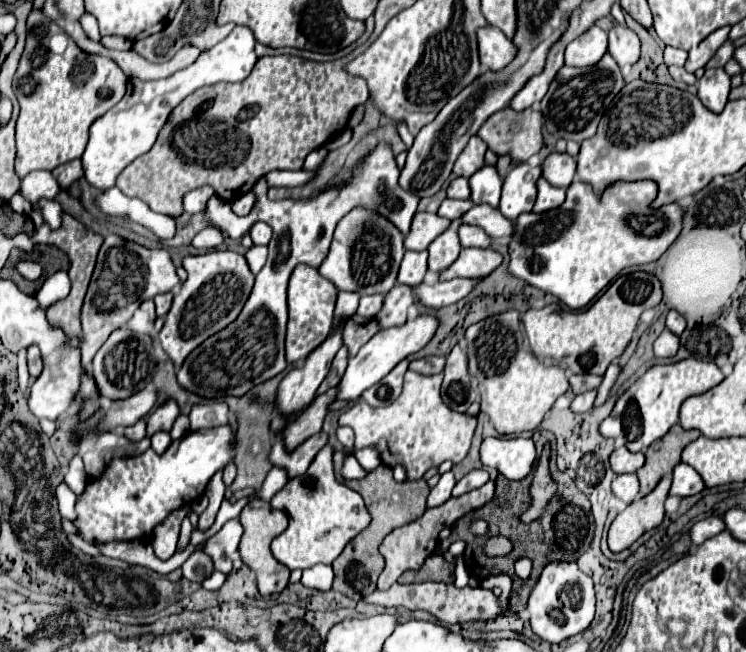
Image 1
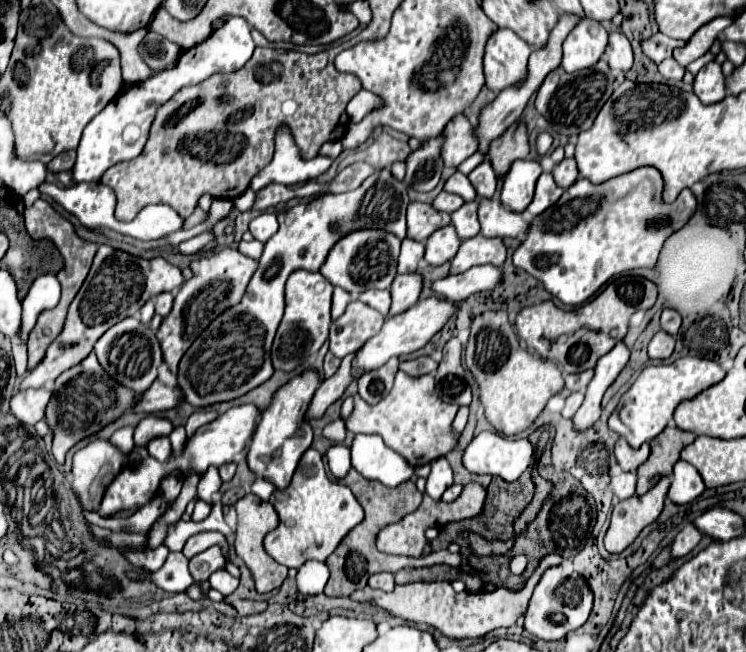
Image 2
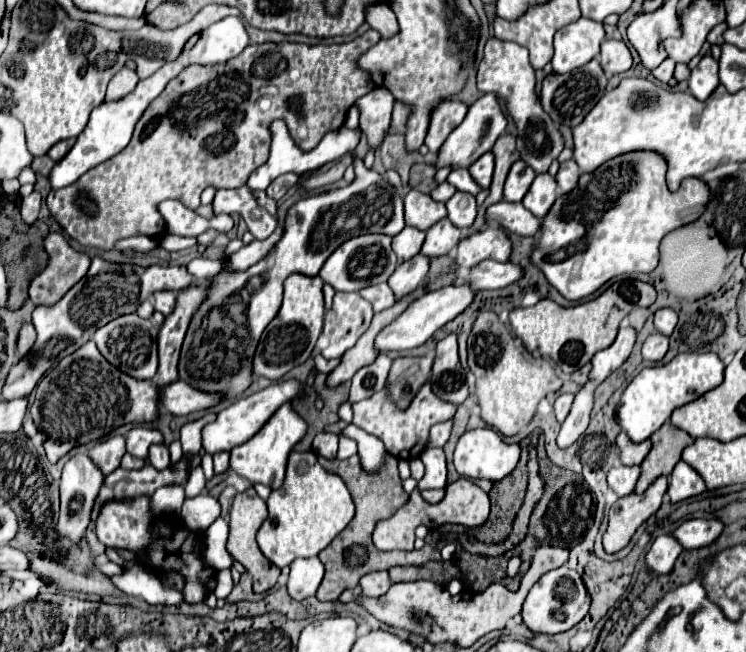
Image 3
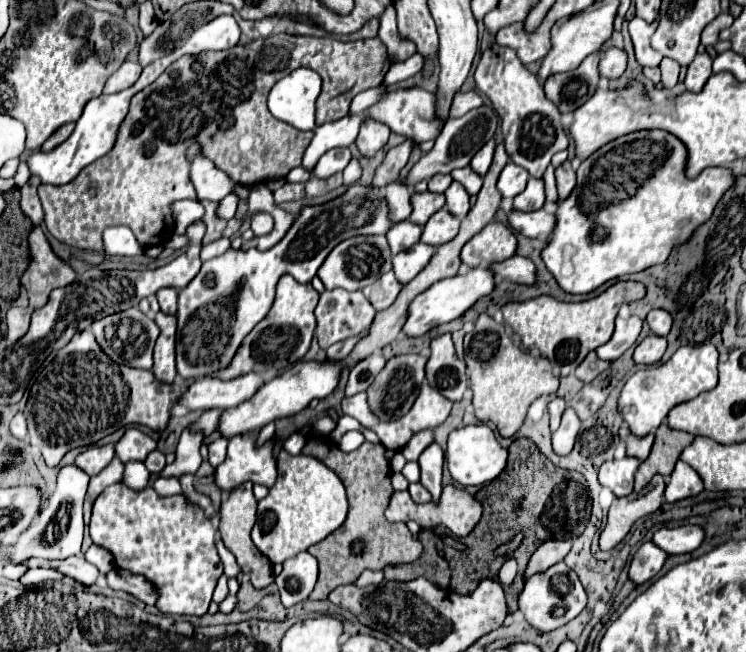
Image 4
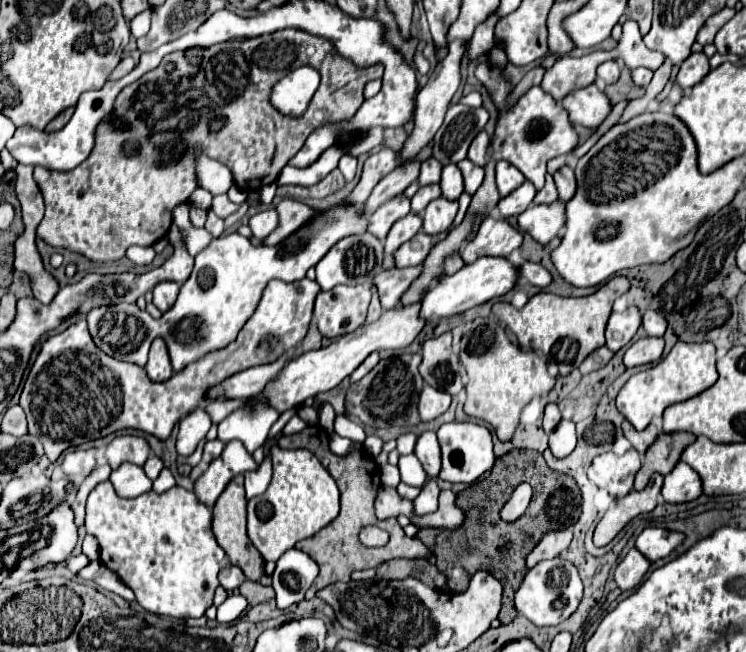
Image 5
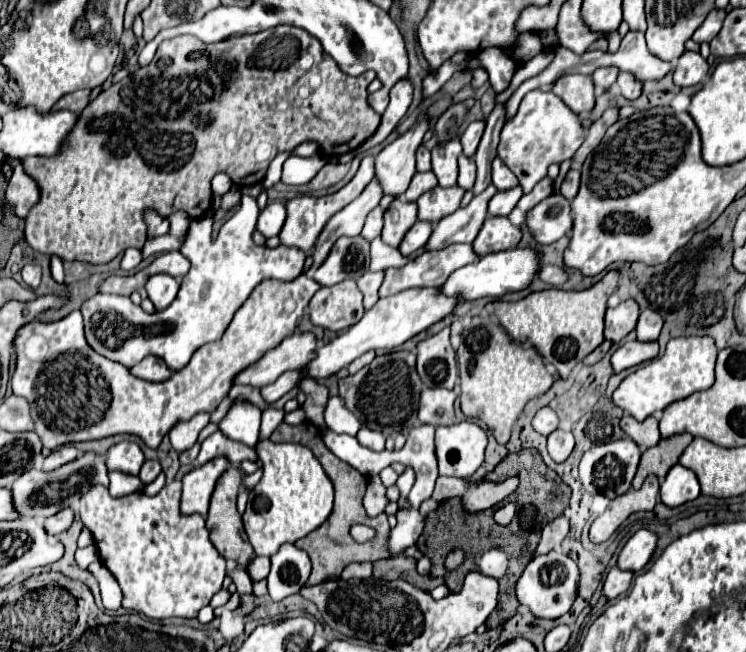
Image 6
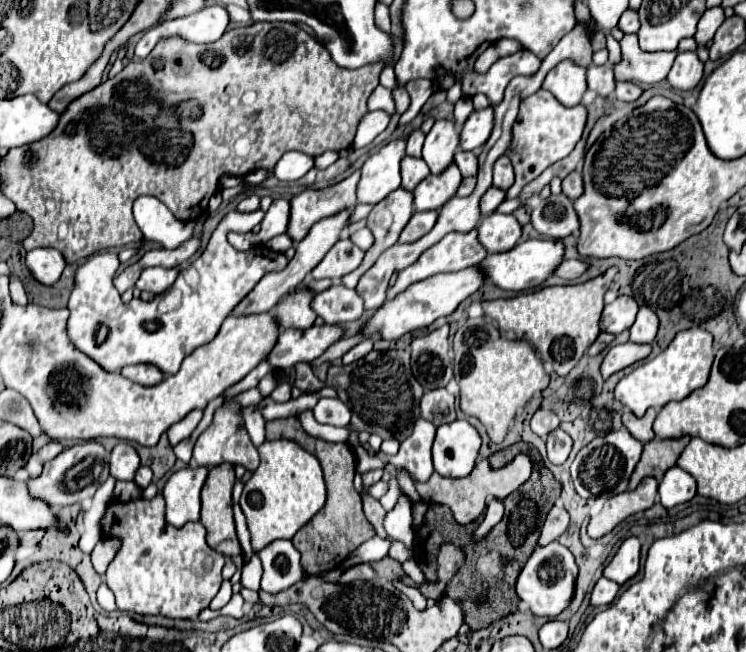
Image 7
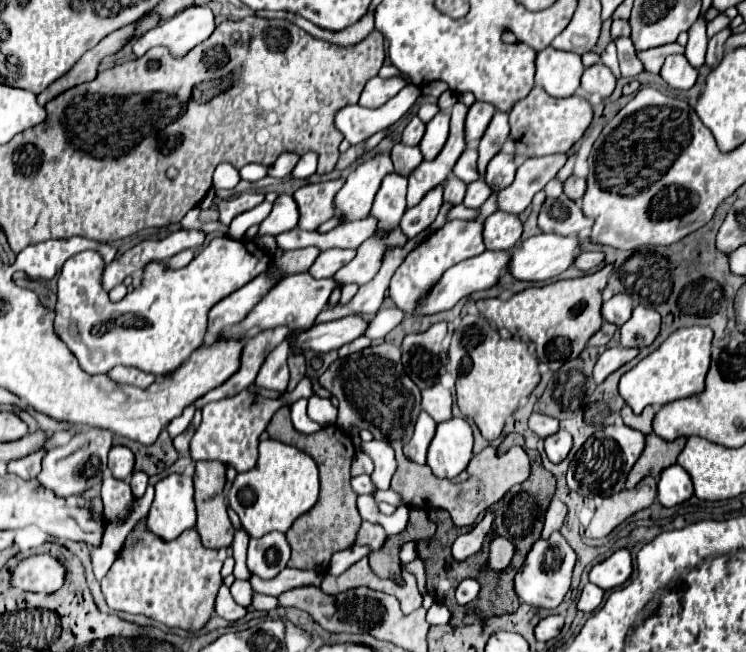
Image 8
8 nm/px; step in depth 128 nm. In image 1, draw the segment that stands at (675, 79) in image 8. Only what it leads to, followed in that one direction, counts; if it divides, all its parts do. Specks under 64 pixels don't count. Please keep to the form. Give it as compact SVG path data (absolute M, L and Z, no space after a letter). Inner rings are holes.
M708 68L704 76L698 80L698 98L714 114L720 114L724 110L728 94L730 94L730 76L724 72L724 68Z

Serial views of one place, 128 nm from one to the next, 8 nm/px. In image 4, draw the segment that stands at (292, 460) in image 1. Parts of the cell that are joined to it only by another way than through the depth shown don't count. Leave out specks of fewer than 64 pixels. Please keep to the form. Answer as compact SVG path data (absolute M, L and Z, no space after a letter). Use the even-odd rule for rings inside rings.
M258 432L242 434L230 438L228 456L216 468L216 484L222 490L234 490L244 482L262 484L272 488L278 478L274 444L276 438L270 438L262 446L256 444Z

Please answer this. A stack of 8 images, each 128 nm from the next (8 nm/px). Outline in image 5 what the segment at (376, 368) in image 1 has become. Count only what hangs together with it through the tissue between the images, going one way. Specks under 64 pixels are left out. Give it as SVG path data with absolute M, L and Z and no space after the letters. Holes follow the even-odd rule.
M482 256L474 264L468 264L468 266L460 268L456 274L436 282L436 286L430 288L422 298L420 318L430 320L432 316L448 318L448 316L462 314L462 312L466 312L478 304L484 304L484 302L496 298L496 296L504 296L516 284L516 278L518 278L516 266L512 266L506 258Z

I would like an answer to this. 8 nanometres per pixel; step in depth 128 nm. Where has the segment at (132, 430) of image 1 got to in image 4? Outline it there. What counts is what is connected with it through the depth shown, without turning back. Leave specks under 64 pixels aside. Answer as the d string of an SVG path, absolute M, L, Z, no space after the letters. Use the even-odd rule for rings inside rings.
M106 444L106 446L94 446L94 448L88 448L86 452L82 452L78 458L76 458L76 466L86 470L86 474L90 476L96 476L100 474L110 462L112 458L116 456L114 452L114 444Z

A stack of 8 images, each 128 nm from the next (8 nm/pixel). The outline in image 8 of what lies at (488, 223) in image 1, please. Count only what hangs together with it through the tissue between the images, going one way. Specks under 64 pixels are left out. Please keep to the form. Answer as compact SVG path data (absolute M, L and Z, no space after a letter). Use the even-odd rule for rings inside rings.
M562 194L556 200L546 198L538 214L538 226L542 232L554 232L560 236L578 236L588 229L591 233L592 222L582 214L580 206L574 200Z

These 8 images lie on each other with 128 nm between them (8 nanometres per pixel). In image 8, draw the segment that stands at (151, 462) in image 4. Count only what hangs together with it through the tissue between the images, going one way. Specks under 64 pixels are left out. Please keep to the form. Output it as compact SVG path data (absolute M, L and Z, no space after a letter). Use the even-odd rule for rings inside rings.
M134 472L130 478L130 486L132 486L132 494L134 498L144 496L146 486L148 486L148 474L146 472Z

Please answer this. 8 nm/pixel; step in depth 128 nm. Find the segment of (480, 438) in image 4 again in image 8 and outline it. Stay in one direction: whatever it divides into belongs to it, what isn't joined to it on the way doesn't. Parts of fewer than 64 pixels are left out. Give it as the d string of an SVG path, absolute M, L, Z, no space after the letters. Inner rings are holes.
M450 418L436 428L436 436L428 448L428 466L438 478L456 478L460 472L466 470L468 462L472 460L472 446L474 434L470 424L464 418Z

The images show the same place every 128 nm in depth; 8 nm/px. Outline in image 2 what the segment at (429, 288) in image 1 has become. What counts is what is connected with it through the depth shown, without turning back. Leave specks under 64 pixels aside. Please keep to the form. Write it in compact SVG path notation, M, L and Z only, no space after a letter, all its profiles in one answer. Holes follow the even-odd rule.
M476 266L466 270L464 274L456 274L456 276L446 276L442 280L436 280L432 284L432 290L436 296L458 302L458 300L466 300L468 296L482 292L482 290L490 290L500 282L500 268L496 266Z

